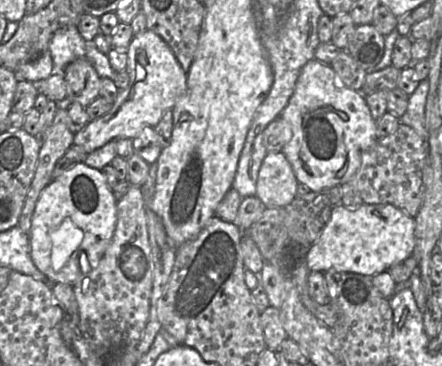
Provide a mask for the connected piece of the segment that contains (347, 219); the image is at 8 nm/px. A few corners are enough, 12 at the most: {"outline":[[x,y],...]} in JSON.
{"outline":[[392,204],[333,206],[310,271],[374,276],[413,255]]}

